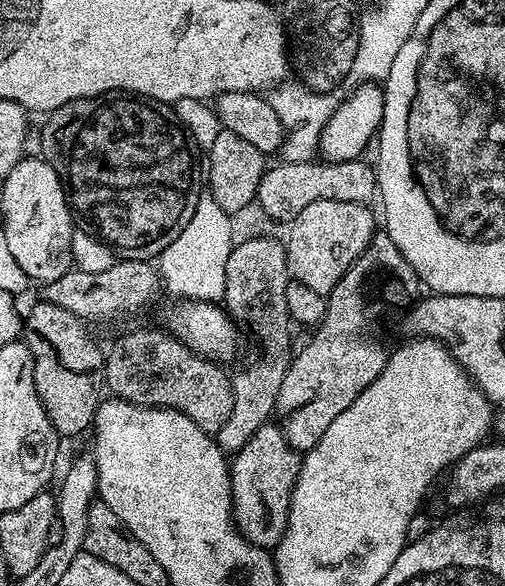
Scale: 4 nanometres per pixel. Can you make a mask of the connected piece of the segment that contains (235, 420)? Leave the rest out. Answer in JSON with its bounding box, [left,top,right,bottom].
[214,235,294,453]

